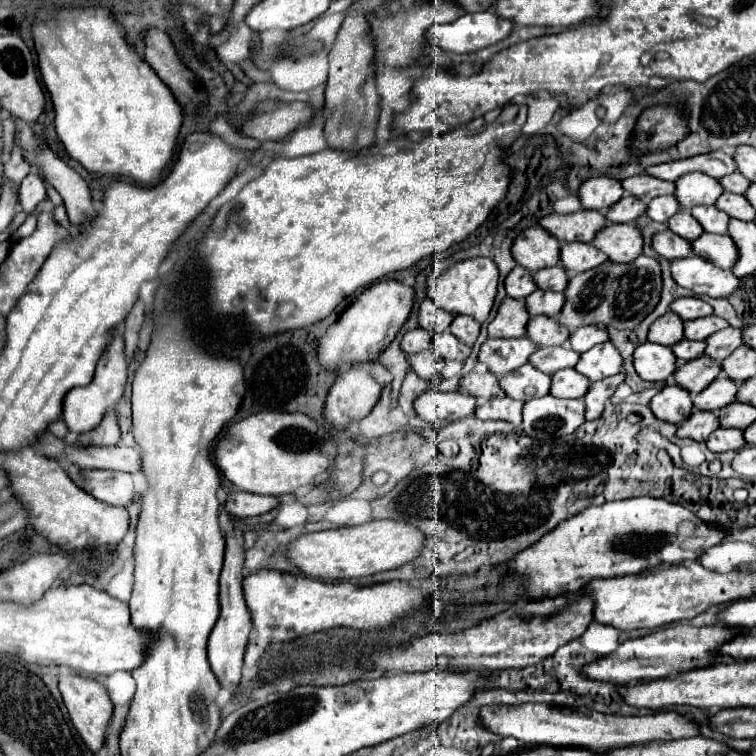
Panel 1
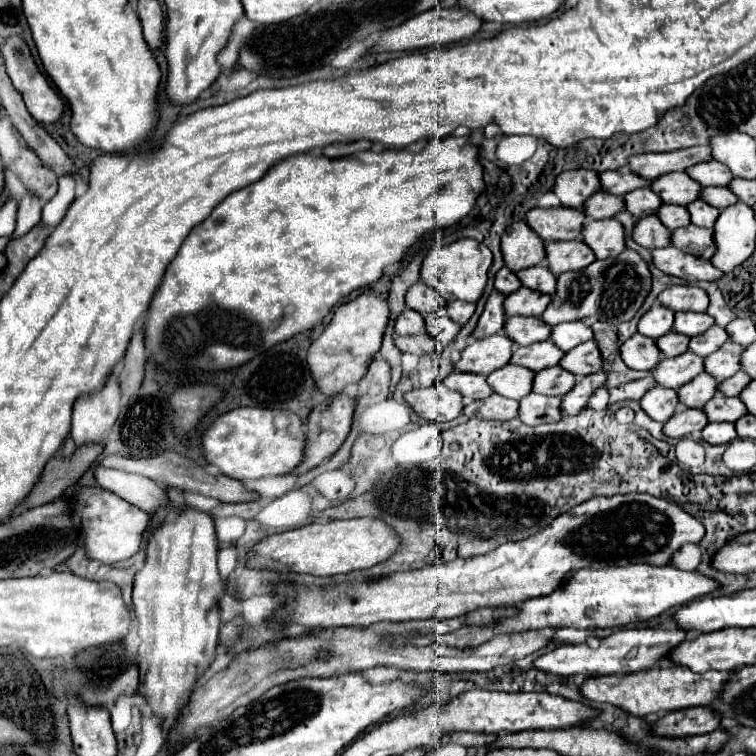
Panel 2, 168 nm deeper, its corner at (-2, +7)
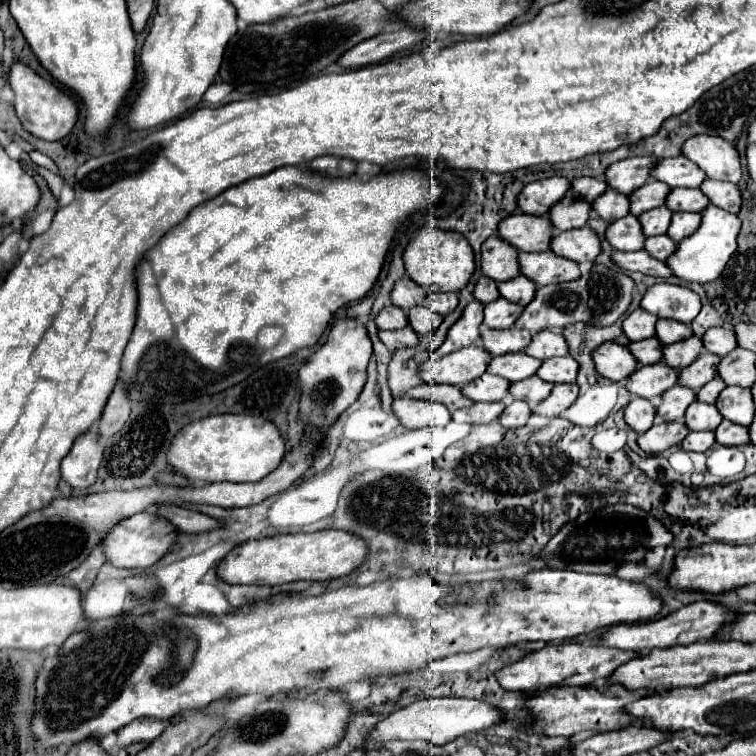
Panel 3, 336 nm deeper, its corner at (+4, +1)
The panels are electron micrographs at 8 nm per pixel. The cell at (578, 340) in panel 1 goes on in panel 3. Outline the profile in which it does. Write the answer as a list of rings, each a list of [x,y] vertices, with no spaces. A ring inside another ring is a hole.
[[[541,331],[533,335],[533,343],[529,349],[525,349],[529,355],[545,361],[551,357],[563,357],[569,355],[569,343],[563,333],[557,331]]]

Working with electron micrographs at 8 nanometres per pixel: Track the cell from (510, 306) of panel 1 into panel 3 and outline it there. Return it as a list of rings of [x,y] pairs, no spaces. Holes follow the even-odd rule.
[[[477,301],[469,303],[463,311],[463,317],[449,329],[445,343],[439,349],[435,349],[435,353],[447,355],[467,345],[481,345],[483,339],[479,329],[483,323],[483,309],[485,309],[483,303],[477,303]]]

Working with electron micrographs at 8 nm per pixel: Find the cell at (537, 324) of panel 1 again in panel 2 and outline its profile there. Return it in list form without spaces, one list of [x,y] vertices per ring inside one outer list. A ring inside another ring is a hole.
[[[509,317],[503,325],[503,333],[517,345],[531,345],[547,341],[551,327],[539,317]]]

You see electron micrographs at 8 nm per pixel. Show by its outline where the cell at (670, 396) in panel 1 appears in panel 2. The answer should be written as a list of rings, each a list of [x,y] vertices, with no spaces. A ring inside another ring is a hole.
[[[657,385],[657,387],[649,389],[649,391],[641,397],[639,405],[641,405],[641,409],[643,409],[653,421],[665,423],[665,421],[675,413],[675,407],[677,407],[677,391]]]

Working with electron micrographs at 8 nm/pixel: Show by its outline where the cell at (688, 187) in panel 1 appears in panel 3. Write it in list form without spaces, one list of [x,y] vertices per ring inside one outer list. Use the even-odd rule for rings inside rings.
[[[663,181],[645,183],[635,193],[631,193],[631,213],[641,215],[641,213],[645,213],[649,209],[661,207],[669,193],[671,193],[671,189]]]

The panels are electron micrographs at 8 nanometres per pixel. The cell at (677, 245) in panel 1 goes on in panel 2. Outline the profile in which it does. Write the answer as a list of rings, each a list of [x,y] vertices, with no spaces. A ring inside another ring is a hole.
[[[643,217],[633,225],[633,241],[641,247],[647,249],[657,249],[657,247],[667,247],[671,245],[671,231],[667,231],[667,227],[655,217]]]

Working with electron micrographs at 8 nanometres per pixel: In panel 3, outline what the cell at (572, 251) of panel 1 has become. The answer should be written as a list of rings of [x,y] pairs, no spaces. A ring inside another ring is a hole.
[[[553,251],[545,253],[519,253],[521,273],[535,281],[537,285],[549,285],[549,283],[565,283],[577,279],[579,265],[571,259],[563,259],[555,255]]]

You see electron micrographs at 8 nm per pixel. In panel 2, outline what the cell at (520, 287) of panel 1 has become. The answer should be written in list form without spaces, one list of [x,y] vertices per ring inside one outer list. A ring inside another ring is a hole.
[[[501,267],[499,271],[497,271],[497,275],[495,275],[495,289],[499,291],[499,293],[505,293],[505,295],[509,295],[511,291],[517,291],[519,287],[521,287],[521,281],[517,279],[517,275],[513,273],[513,271],[509,271],[507,267]]]

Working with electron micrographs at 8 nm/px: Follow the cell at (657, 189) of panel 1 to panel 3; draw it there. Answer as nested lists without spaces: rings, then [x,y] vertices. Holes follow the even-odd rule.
[[[577,177],[577,179],[573,179],[573,187],[571,187],[571,191],[575,191],[581,199],[585,199],[589,203],[593,203],[597,197],[601,197],[607,189],[609,189],[607,181],[593,179],[593,177]]]

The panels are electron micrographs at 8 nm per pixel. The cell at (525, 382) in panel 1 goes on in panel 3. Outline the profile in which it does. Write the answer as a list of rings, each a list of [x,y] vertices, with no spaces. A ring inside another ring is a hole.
[[[491,373],[481,375],[479,379],[475,379],[473,383],[463,387],[463,393],[477,401],[501,401],[503,397],[509,395],[509,381]]]

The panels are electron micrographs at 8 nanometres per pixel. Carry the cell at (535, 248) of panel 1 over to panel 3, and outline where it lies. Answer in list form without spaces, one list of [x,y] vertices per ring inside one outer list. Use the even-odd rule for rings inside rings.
[[[499,235],[489,237],[481,247],[481,273],[497,283],[519,277],[519,251]]]

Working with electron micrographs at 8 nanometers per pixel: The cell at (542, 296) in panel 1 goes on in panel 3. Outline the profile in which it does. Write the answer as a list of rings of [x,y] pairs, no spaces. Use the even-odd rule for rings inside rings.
[[[499,297],[497,301],[485,305],[483,325],[491,329],[509,329],[515,325],[517,317],[523,313],[523,307]]]

